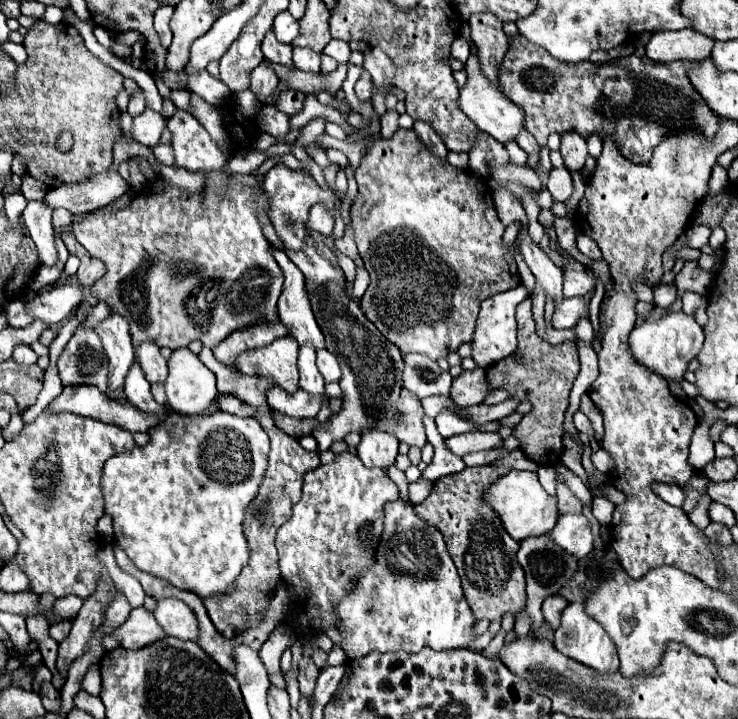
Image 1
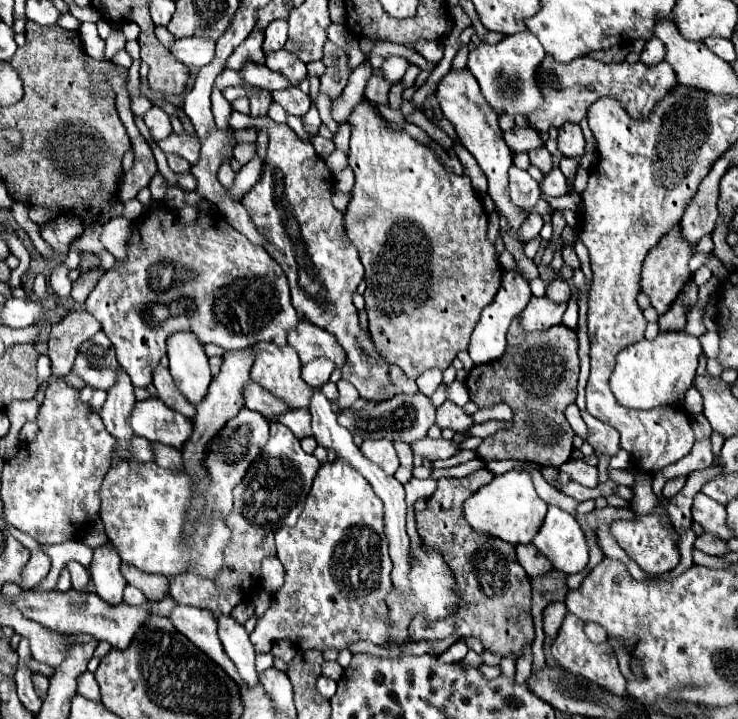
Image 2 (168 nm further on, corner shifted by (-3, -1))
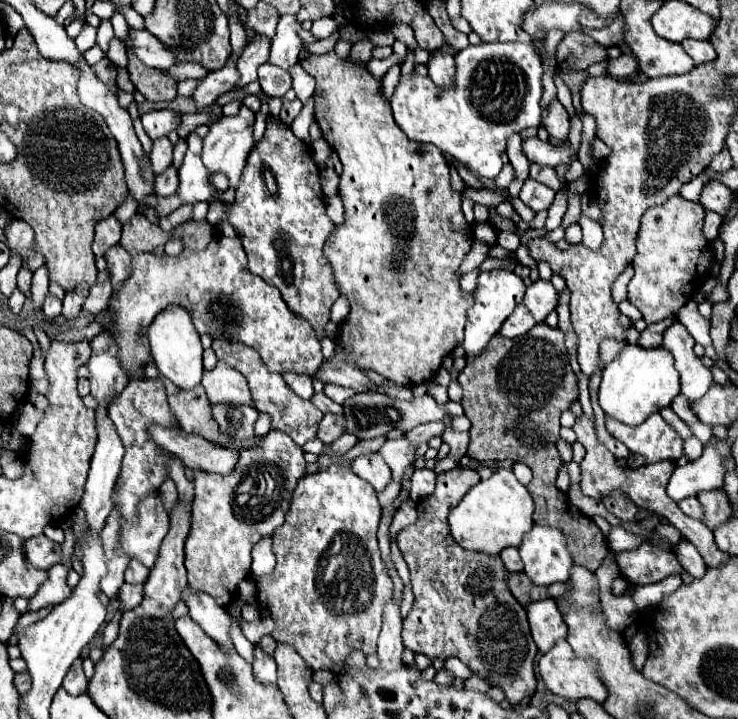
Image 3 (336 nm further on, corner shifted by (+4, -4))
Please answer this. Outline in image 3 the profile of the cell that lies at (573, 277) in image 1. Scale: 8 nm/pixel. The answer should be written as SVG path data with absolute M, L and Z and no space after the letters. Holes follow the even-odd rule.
M536 280L526 290L524 304L528 306L528 310L534 314L534 318L538 322L544 322L544 318L552 310L556 310L556 306L558 306L558 292L556 292L556 288L548 280Z

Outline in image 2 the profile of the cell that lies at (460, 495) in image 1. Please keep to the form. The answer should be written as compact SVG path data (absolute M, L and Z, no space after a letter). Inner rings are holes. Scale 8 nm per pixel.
M487 469L475 471L463 479L439 479L437 491L427 499L425 511L417 513L417 533L427 549L439 549L457 581L459 605L447 619L427 621L415 615L411 621L411 641L439 641L451 635L479 639L485 651L499 657L521 657L523 649L533 643L535 629L531 619L531 585L525 569L517 563L515 547L497 537L475 533L463 517L463 501L487 485L495 475Z

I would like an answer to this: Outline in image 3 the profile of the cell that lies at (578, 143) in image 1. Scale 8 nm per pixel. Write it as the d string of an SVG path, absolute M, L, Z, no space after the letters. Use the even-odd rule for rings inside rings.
M554 100L548 108L548 116L546 116L546 130L550 134L550 140L560 146L560 144L566 144L568 142L568 132L570 132L570 118L568 118L568 112L564 110L564 106Z

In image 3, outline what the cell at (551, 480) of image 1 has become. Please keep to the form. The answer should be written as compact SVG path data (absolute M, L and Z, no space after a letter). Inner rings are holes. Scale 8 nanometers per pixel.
M534 524L534 528L524 534L518 550L524 560L524 572L534 584L550 586L554 582L568 582L574 562L566 536L558 528Z

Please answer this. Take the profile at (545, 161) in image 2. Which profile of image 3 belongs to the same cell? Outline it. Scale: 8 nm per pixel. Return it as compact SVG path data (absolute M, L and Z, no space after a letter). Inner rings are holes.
M530 164L530 178L538 180L542 184L548 184L552 190L560 188L560 182L552 168L540 168L540 164Z

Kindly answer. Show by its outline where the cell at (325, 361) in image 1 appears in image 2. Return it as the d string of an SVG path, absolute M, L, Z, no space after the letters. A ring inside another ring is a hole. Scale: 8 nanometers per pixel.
M319 357L307 365L303 365L301 369L301 377L307 385L311 387L321 387L323 383L329 381L329 375L333 373L335 365L331 365L331 361L327 361L325 357Z

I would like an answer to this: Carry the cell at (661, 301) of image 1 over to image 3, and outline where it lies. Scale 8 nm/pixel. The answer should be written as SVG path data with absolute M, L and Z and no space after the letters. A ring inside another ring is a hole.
M674 196L644 214L636 240L636 258L632 262L634 276L628 284L628 300L642 312L646 324L674 316L708 278L708 266L714 262L714 254L712 246L702 236L702 222L704 208L682 196Z

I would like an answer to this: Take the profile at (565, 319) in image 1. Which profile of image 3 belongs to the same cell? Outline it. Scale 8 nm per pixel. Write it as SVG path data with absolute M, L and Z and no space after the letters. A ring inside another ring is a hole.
M518 304L514 314L500 328L500 334L508 336L508 338L524 336L526 332L530 332L534 328L534 324L536 324L536 320L532 320L532 314L528 312L528 308L524 308L524 304Z

